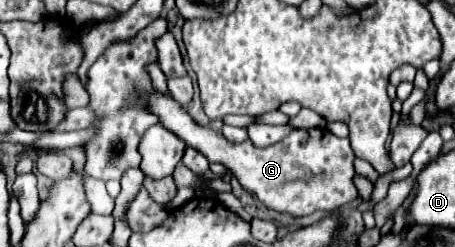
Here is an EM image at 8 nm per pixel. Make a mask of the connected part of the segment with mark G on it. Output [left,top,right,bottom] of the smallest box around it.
[144,91,358,217]

